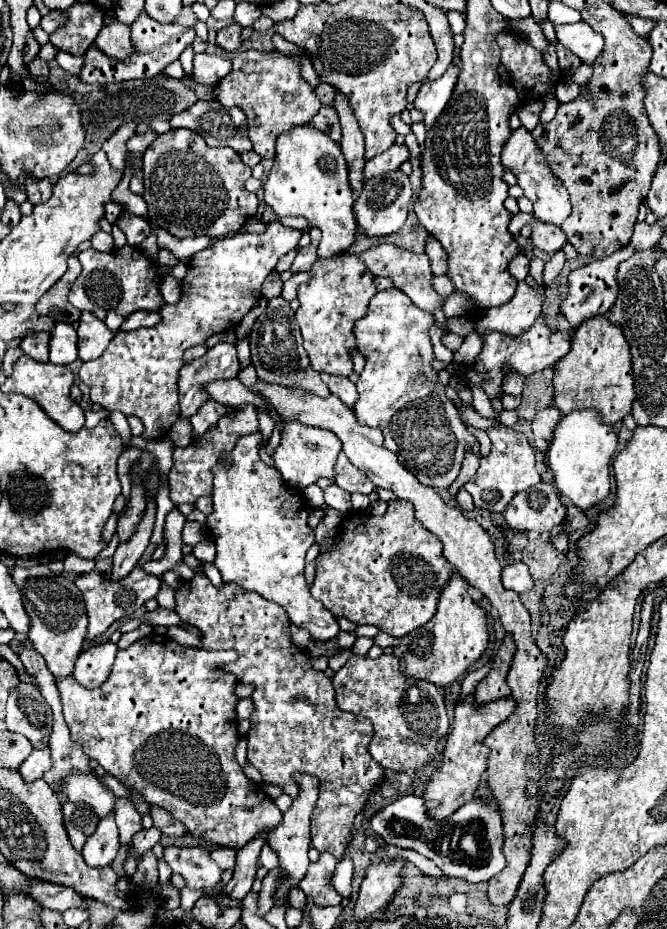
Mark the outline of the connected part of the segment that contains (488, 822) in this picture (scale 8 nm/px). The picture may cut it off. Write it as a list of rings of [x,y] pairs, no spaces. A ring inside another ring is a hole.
[[[400,796],[388,806],[380,808],[370,818],[370,828],[386,842],[398,848],[412,848],[422,856],[430,858],[436,866],[444,870],[448,876],[458,876],[468,882],[486,882],[496,872],[506,866],[506,860],[500,852],[502,846],[502,824],[500,814],[494,802],[472,800],[458,808],[452,814],[452,832],[446,830],[446,822],[436,822],[428,818],[426,804],[420,796]],[[442,834],[442,838],[440,838]]]

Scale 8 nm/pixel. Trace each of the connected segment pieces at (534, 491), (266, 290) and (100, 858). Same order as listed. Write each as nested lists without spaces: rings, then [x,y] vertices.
[[[536,484],[528,492],[520,492],[512,498],[512,504],[504,510],[504,518],[514,530],[550,532],[566,518],[566,508],[558,498],[552,484]]]
[[[273,270],[265,279],[262,285],[262,296],[268,300],[281,294],[283,282],[280,279],[280,274]]]
[[[104,816],[96,828],[96,832],[88,838],[82,848],[82,856],[88,866],[108,866],[118,854],[118,828],[114,816]]]

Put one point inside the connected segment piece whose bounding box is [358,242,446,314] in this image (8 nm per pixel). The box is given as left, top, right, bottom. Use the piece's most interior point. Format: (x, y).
(411, 273)

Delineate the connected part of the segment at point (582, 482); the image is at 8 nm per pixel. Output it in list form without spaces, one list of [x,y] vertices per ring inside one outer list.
[[[582,408],[560,416],[554,426],[552,444],[548,450],[548,464],[554,472],[558,492],[576,504],[580,510],[588,510],[610,494],[610,460],[616,452],[618,436],[610,424],[600,420],[600,412]]]

